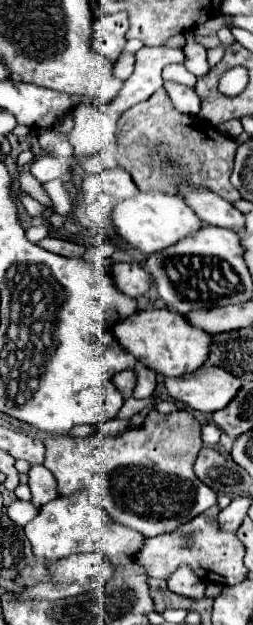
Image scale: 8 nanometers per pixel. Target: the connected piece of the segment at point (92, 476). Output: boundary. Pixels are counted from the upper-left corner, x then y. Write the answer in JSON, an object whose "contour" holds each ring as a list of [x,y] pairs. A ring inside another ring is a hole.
{"contour":[[[178,408],[170,414],[160,414],[150,410],[138,428],[128,428],[118,436],[90,436],[90,438],[70,438],[70,436],[48,436],[44,440],[46,460],[44,466],[54,474],[58,484],[58,496],[70,496],[72,492],[86,490],[90,504],[108,510],[112,520],[124,524],[142,536],[158,536],[172,532],[178,524],[192,520],[200,512],[216,504],[216,492],[204,486],[192,466],[198,452],[202,450],[202,422],[186,408]]]}

